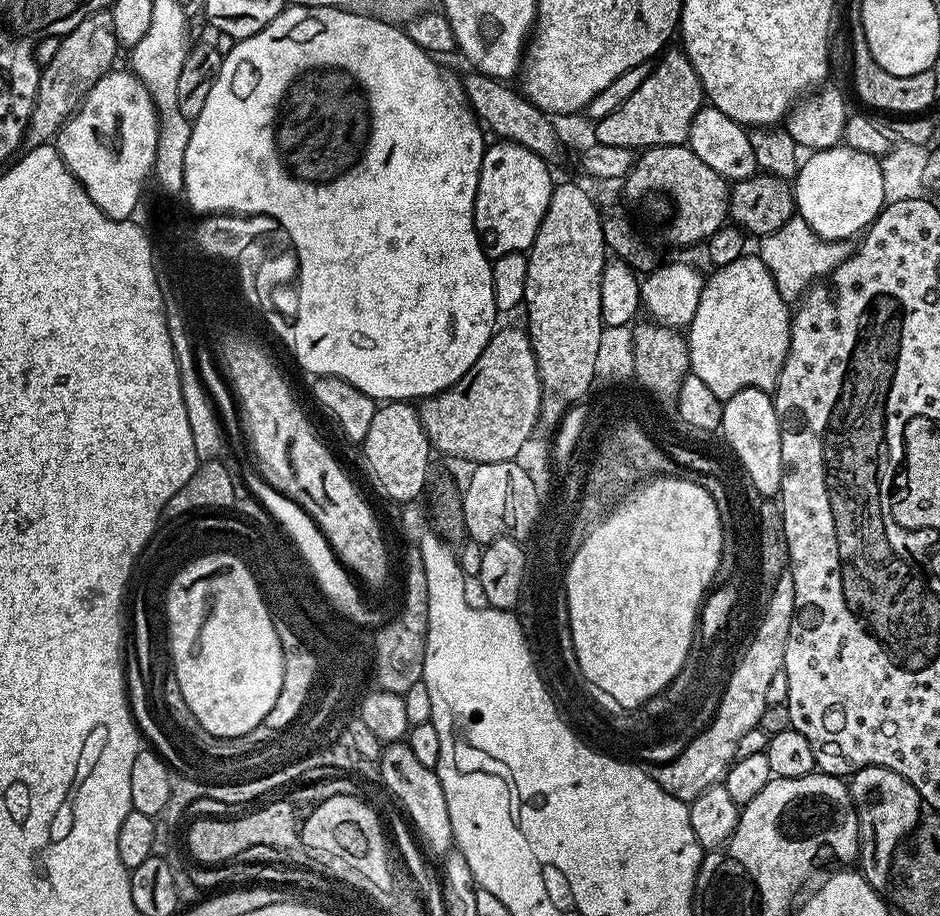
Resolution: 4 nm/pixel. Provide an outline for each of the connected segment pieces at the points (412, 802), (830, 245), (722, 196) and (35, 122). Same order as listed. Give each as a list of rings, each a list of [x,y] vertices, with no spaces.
[[[407,742],[384,744],[378,765],[382,784],[396,795],[397,802],[404,807],[403,815],[410,821],[419,839],[439,854],[447,853],[453,847],[454,837],[450,826],[450,810],[446,810],[446,794],[442,794],[442,782],[436,777],[436,769],[422,766]]]
[[[799,214],[792,215],[786,226],[763,237],[759,244],[758,255],[762,262],[766,262],[766,270],[770,270],[774,284],[778,286],[778,294],[782,294],[782,298],[789,302],[799,301],[813,284],[827,277],[850,255],[849,245],[845,241],[822,239]]]
[[[667,144],[657,148],[645,148],[635,157],[632,168],[628,175],[622,180],[624,196],[640,208],[640,212],[660,231],[660,236],[668,244],[677,244],[684,248],[687,244],[703,245],[708,237],[715,234],[719,228],[725,227],[728,215],[728,193],[730,191],[729,181],[719,176],[698,154],[684,144]]]
[[[108,10],[88,15],[70,33],[59,39],[57,53],[41,69],[31,118],[25,132],[24,144],[27,149],[49,143],[55,137],[61,126],[88,95],[89,89],[100,81],[105,73],[113,69],[113,62],[119,52],[113,16]]]

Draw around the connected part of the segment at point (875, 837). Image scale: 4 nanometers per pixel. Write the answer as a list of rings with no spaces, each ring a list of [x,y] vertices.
[[[864,767],[848,780],[848,792],[854,802],[859,822],[858,870],[871,888],[882,892],[890,880],[892,858],[900,842],[906,838],[920,821],[924,803],[920,795],[906,778],[885,767]]]

